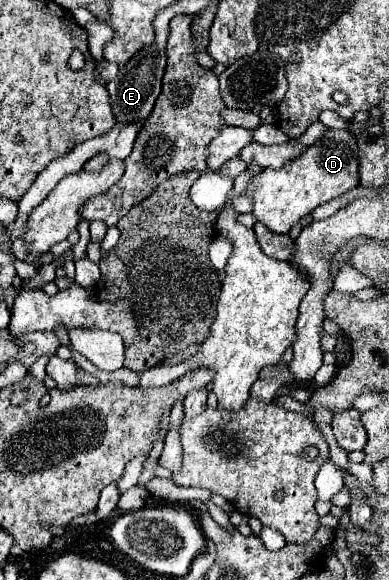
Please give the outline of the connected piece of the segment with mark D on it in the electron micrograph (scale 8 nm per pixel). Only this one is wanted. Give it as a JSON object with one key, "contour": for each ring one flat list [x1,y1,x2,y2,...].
{"contour":[[327,130,319,142,309,146,281,170,267,168,257,174,247,186,247,196,253,198,253,214,259,222,275,234,289,234,299,218,357,186,357,138,347,130]]}

